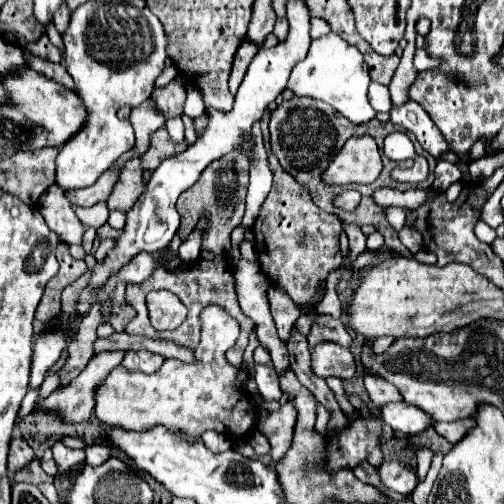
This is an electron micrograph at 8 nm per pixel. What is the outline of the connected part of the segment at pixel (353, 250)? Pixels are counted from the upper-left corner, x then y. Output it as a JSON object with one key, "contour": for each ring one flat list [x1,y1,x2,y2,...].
{"contour":[[353,224,345,226,345,232,349,236,349,260,353,262,365,250,365,236,363,236,361,228,353,226]]}

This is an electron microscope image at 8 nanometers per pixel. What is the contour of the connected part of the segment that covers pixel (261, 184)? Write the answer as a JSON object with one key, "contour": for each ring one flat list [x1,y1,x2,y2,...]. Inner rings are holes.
{"contour":[[259,124,253,126,253,138,255,138,255,148,253,148,253,166,249,172,251,180,249,180,249,192,247,192,247,210,245,210,245,216,241,222,243,228,249,228,255,222,259,208,261,208,265,196,269,194,271,182,273,182,271,170,267,166,267,152,263,148]]}

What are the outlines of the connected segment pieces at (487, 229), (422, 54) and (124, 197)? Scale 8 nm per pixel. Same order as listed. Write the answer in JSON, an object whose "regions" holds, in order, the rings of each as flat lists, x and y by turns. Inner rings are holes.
{"regions":[[[479,222,479,224,477,224,477,228,475,228,475,236,477,236,481,242,485,242,485,244,491,244,491,242,497,238,495,230,493,230,491,226,487,226,485,222]],[[417,49,414,56,414,65,418,71,438,68,441,60,431,58,424,49]],[[137,156,137,158,131,158,125,162,121,178,119,178,119,182,116,182,111,193,114,203,107,203,107,207,109,211,128,212,143,192,145,192,145,182,143,182,141,158]]]}

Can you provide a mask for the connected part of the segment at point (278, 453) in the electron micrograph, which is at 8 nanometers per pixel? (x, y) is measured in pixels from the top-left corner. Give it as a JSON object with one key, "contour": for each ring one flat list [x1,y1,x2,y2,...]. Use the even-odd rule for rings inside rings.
{"contour":[[287,402,281,406,279,412,271,412,267,416,267,420,257,424,259,432,263,436,267,436,269,444,271,444,273,464,277,464,285,456,285,452,289,450,291,440,293,440,295,420,297,420,297,410,293,408,293,402]]}

